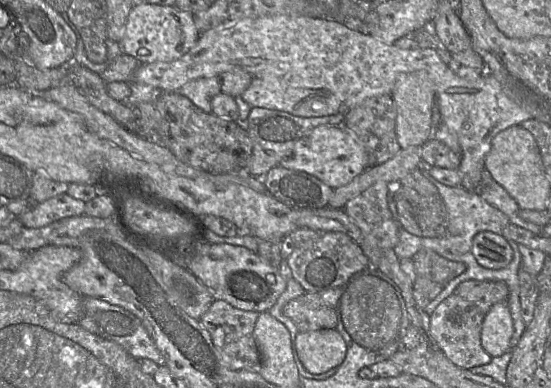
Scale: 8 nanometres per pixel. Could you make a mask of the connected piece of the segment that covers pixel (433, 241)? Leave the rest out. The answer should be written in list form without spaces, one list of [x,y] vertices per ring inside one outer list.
[[[427,164],[421,165],[420,170],[424,176],[437,188],[439,195],[442,196],[442,200],[446,206],[448,212],[448,232],[443,237],[437,238],[428,238],[428,237],[418,237],[415,236],[403,228],[400,227],[399,231],[399,242],[394,248],[394,252],[397,257],[400,259],[410,258],[421,249],[428,248],[439,254],[440,256],[454,262],[462,262],[466,265],[466,270],[458,277],[452,279],[444,289],[437,295],[437,297],[432,300],[428,306],[425,308],[425,311],[431,316],[433,311],[437,306],[444,301],[446,298],[454,294],[456,288],[462,282],[468,280],[478,280],[478,281],[503,281],[507,284],[509,289],[509,295],[506,300],[508,307],[510,309],[511,317],[514,324],[514,332],[510,340],[511,349],[515,348],[519,343],[523,333],[526,330],[526,325],[521,316],[521,305],[520,305],[520,286],[518,279],[518,271],[521,265],[521,254],[518,250],[518,244],[512,240],[509,240],[508,243],[513,250],[512,261],[503,269],[492,270],[487,269],[479,265],[472,253],[472,240],[474,236],[482,231],[490,231],[496,234],[502,234],[503,230],[510,224],[510,220],[507,215],[501,212],[496,207],[490,205],[484,199],[480,197],[477,191],[467,191],[463,187],[450,187],[446,186],[439,181],[435,180],[429,174],[429,167]]]

